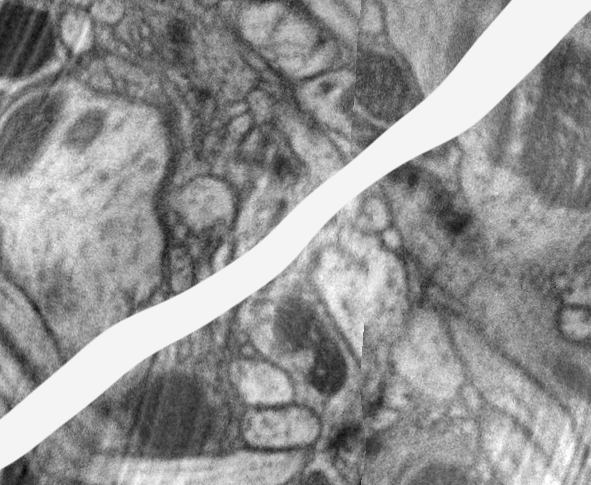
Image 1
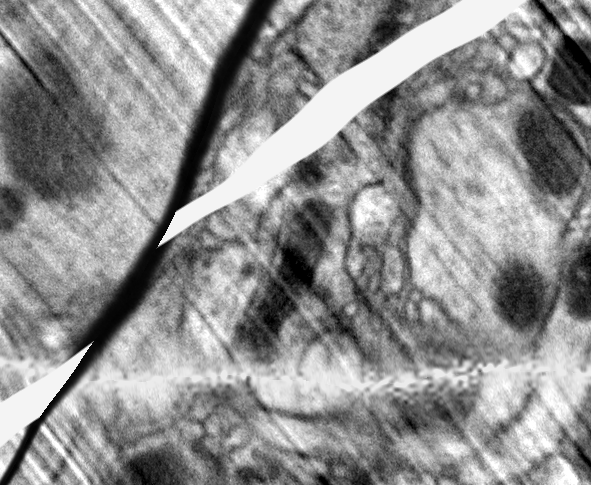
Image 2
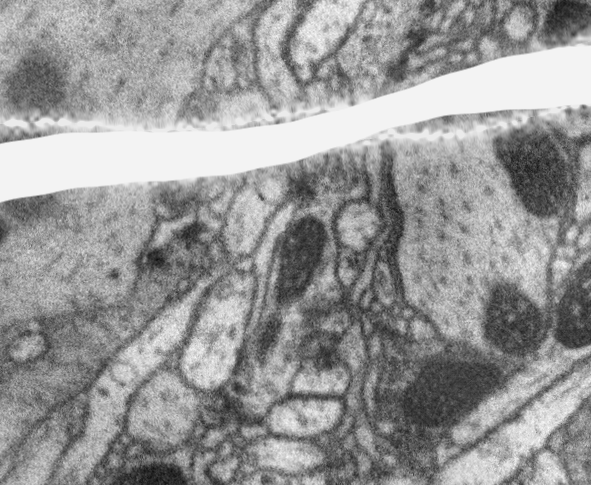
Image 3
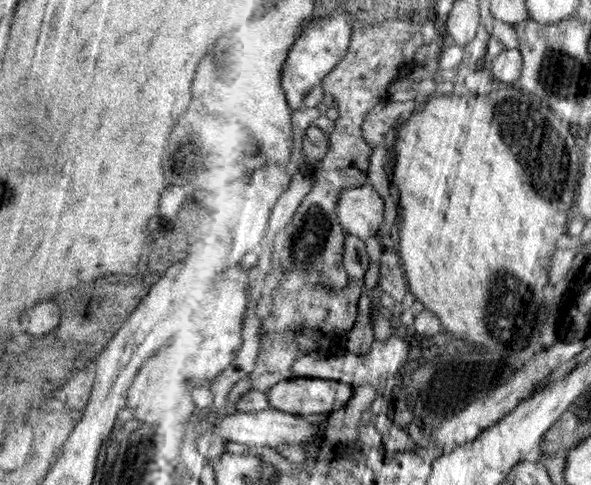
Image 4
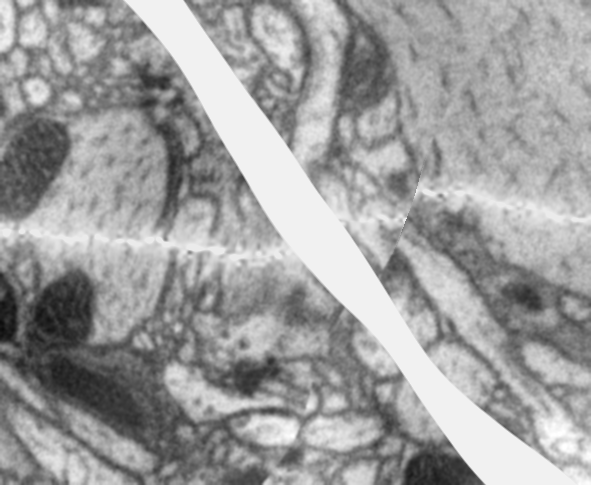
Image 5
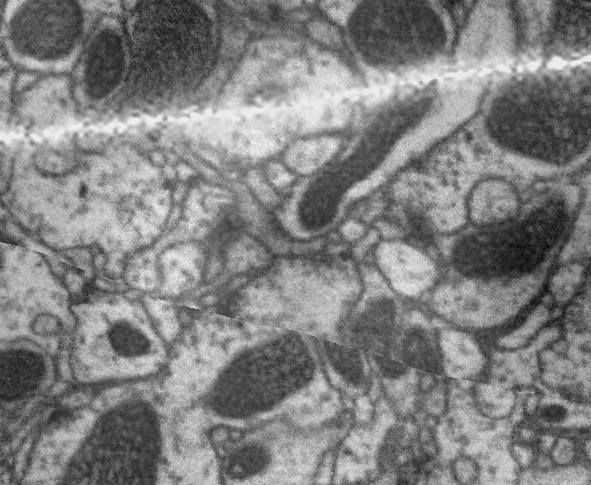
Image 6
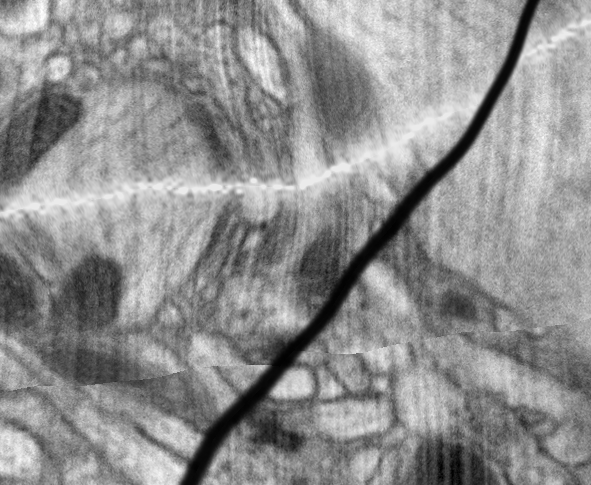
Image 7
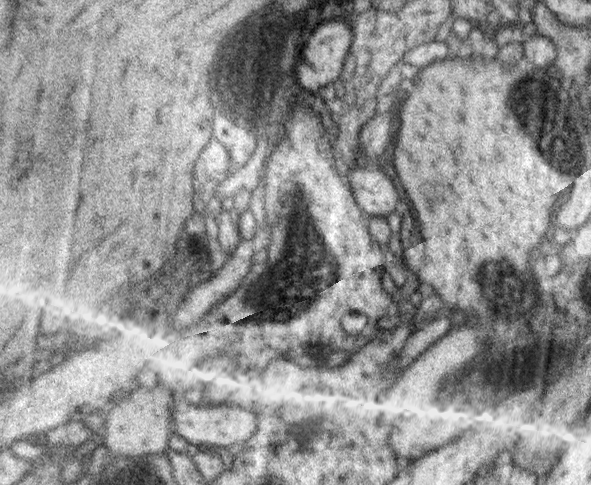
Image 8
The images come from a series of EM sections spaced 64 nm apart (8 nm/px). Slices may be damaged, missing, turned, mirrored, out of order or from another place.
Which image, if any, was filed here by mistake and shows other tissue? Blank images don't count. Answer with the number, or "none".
6

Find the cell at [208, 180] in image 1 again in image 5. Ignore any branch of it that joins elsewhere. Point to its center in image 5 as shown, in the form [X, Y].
[192, 229]

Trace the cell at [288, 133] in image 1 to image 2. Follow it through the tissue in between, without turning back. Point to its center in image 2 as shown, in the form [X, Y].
[239, 157]

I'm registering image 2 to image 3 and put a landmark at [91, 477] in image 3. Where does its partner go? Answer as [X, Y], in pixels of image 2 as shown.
[92, 472]

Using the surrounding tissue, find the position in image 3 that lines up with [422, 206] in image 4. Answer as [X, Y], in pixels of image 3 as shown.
[414, 219]

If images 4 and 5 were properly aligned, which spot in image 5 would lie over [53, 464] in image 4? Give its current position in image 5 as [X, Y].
[575, 427]

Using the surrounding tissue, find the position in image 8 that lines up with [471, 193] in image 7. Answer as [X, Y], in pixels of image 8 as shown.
[116, 212]

